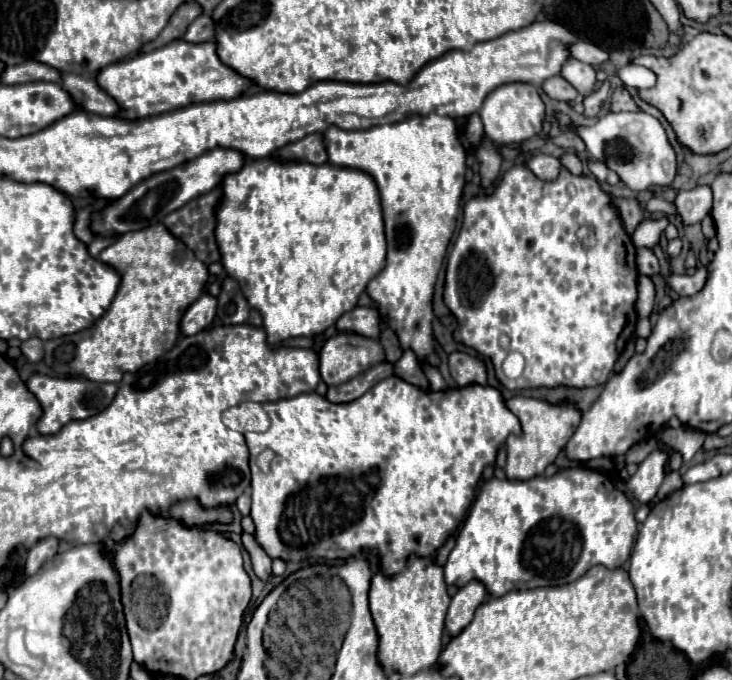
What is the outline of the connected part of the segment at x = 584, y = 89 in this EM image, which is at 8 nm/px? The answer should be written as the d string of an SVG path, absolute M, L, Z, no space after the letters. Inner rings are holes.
M567 59L563 69L561 69L561 75L571 83L575 85L575 89L581 93L581 95L591 95L593 93L593 85L595 85L595 67L587 65L587 63L581 63L577 59Z

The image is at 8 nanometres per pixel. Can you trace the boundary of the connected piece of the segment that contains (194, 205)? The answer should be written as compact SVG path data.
M221 187L189 201L181 209L165 217L165 227L181 239L205 265L219 261L219 249L215 241L215 207L221 197Z

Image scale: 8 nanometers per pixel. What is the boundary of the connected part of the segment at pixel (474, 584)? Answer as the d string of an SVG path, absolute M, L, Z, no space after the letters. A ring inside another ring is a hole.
M477 579L469 581L465 587L461 587L457 591L457 595L451 599L449 611L447 611L447 619L445 625L449 629L451 635L457 635L463 627L467 627L473 619L475 609L487 599L487 591L485 585Z

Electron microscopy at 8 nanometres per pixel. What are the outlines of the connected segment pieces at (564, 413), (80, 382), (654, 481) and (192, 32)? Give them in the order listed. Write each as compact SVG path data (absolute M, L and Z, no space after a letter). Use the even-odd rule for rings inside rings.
M511 397L507 401L507 409L517 415L521 421L521 435L509 435L507 437L507 465L505 465L505 475L509 481L527 481L537 475L541 475L559 455L559 451L567 445L571 435L575 433L581 413L571 407L571 405L549 405L545 401L537 401L531 397Z
M33 373L27 381L27 389L37 397L43 415L35 423L37 433L49 435L57 433L65 423L75 421L75 419L87 419L97 413L101 413L115 397L117 385L115 383L95 383L87 379L69 379L69 377L49 377L43 373Z
M655 449L639 465L637 473L627 481L627 487L635 495L637 501L649 503L651 499L655 499L655 495L663 483L663 477L665 477L667 461L669 461L669 455L663 449Z
M199 15L187 29L183 41L187 43L205 43L213 41L213 21L209 15Z

